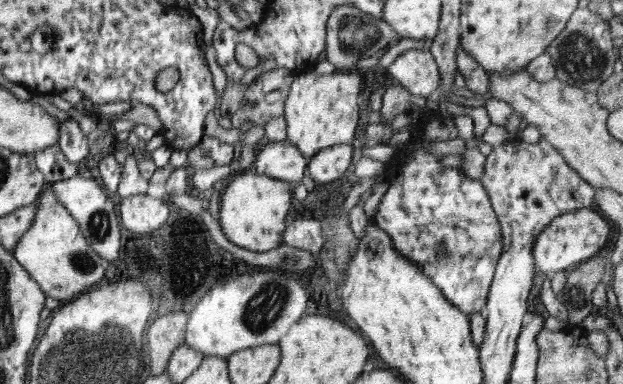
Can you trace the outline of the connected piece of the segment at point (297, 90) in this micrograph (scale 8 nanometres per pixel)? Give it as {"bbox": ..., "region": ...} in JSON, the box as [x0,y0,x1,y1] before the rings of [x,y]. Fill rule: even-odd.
{"bbox":[284,71,363,159],"region":[[[313,71],[297,76],[285,100],[284,119],[287,125],[286,140],[295,145],[307,159],[320,150],[339,143],[351,143],[361,106],[359,95],[362,92],[363,72],[334,72],[327,76]]]}

